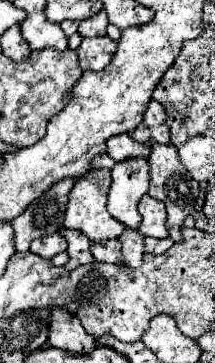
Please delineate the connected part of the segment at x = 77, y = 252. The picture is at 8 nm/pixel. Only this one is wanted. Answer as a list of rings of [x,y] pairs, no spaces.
[[[61,229],[61,233],[63,233],[63,237],[69,243],[69,249],[67,249],[69,263],[65,265],[67,269],[75,269],[79,265],[87,265],[87,263],[95,261],[93,255],[91,255],[91,251],[89,251],[89,247],[93,245],[91,239],[87,239],[79,231],[71,231],[71,229]]]

